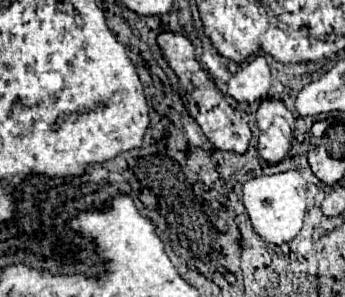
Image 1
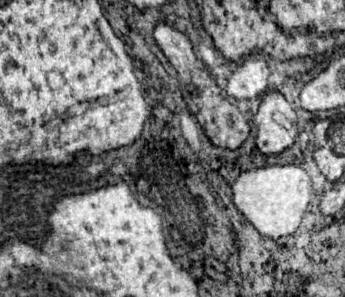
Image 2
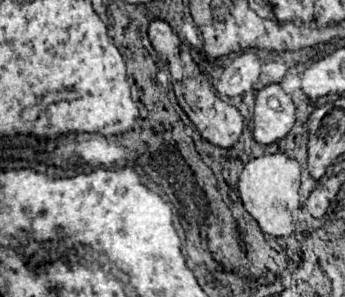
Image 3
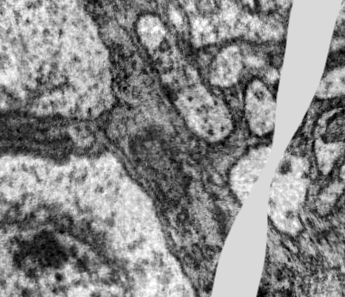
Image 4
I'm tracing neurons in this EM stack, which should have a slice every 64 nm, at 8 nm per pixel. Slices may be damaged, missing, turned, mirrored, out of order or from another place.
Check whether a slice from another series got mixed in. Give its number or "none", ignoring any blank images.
none

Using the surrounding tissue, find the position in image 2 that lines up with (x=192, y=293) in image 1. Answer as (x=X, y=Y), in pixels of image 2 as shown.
(x=188, y=294)

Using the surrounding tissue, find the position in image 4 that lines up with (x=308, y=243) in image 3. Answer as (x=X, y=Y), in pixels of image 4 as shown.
(x=325, y=249)

